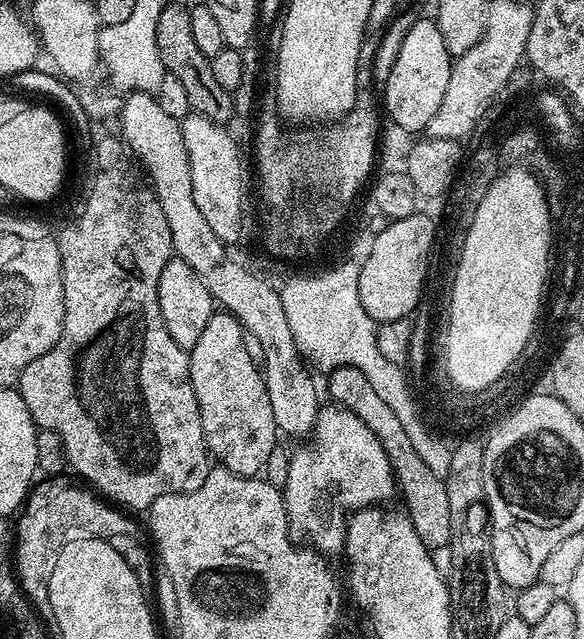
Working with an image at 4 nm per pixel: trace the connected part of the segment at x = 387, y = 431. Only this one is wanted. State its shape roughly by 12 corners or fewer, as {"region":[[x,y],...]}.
{"region":[[327,373],[328,392],[374,432],[399,499],[430,550],[449,547],[446,486],[365,374]]}

